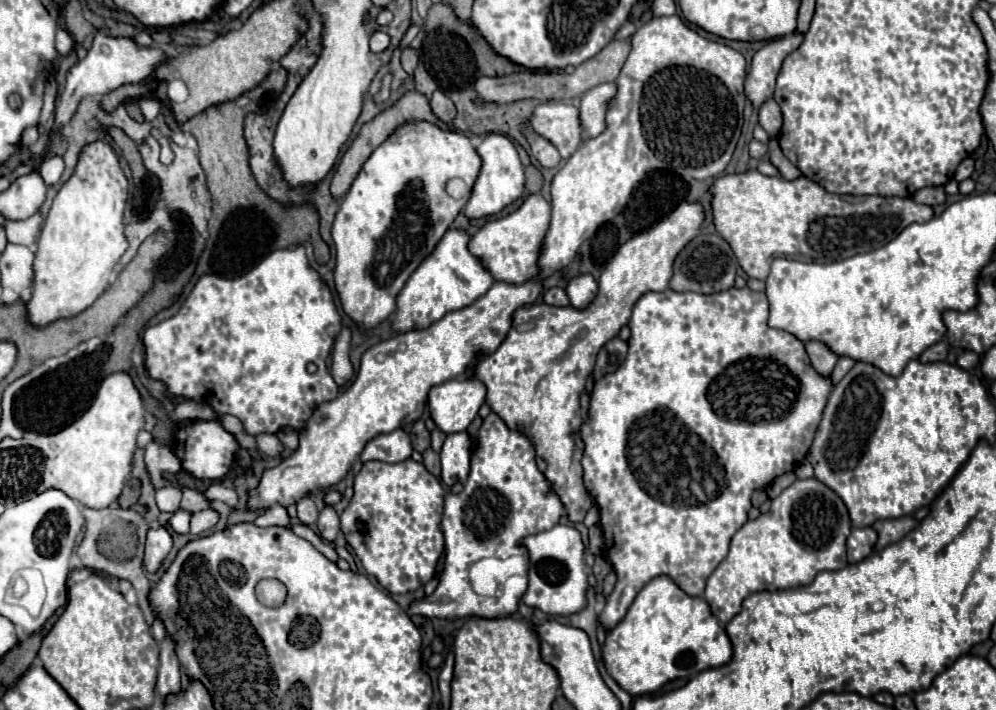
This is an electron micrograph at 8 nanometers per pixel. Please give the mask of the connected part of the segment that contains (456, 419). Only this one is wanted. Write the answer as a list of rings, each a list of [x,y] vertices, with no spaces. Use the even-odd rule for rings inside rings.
[[[449,380],[433,386],[427,396],[433,422],[445,434],[463,432],[477,416],[485,400],[485,386],[479,380]]]

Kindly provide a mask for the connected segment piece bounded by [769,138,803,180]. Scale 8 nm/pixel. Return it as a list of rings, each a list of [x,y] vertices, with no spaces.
[[[775,138],[769,140],[769,160],[771,160],[771,164],[779,170],[779,176],[785,178],[785,180],[795,180],[795,178],[801,178],[801,176],[803,176],[801,170],[799,170],[797,166],[793,166],[793,164],[783,156],[783,152],[781,152],[781,148],[779,148],[779,142],[777,142]]]

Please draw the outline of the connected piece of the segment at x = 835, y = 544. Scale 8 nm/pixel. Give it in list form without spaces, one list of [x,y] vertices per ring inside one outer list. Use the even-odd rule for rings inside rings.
[[[815,478],[795,480],[773,502],[767,514],[749,520],[731,540],[727,558],[707,580],[705,600],[721,624],[741,612],[743,600],[761,590],[783,590],[811,584],[817,572],[841,570],[847,564],[845,540],[851,520],[843,500]]]

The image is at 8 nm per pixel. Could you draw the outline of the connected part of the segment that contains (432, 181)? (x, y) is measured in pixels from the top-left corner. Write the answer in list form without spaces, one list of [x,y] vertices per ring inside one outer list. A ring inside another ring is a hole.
[[[411,120],[399,126],[361,166],[357,178],[341,200],[331,228],[337,248],[335,288],[343,298],[343,310],[363,328],[381,324],[397,308],[397,296],[407,278],[435,250],[447,228],[465,208],[471,188],[479,176],[481,158],[469,136],[443,130],[425,120]],[[461,178],[461,194],[449,194],[449,180]]]

